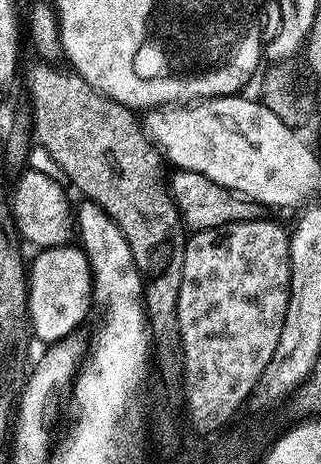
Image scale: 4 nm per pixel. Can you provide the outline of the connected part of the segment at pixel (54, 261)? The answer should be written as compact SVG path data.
M79 246L44 248L36 256L39 257L29 264L27 309L30 331L33 336L35 331L36 338L44 340L44 345L60 344L80 331L79 327L93 309L95 276L91 273L91 260Z

